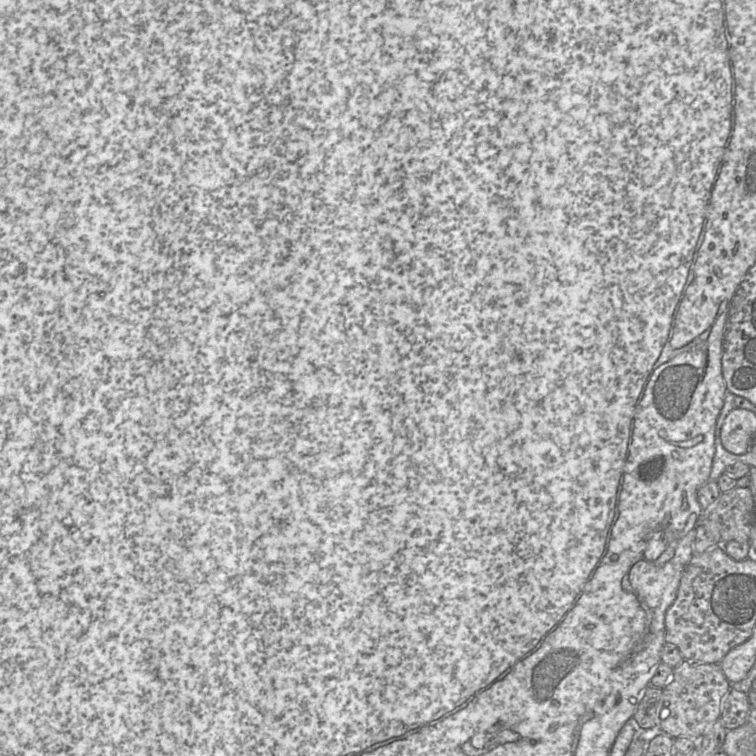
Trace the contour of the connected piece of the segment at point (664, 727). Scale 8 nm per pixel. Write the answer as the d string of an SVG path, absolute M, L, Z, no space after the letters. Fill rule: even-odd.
M684 661L673 669L672 678L662 689L662 707L658 729L672 738L699 740L715 720L720 718L722 703L731 690L719 664Z

